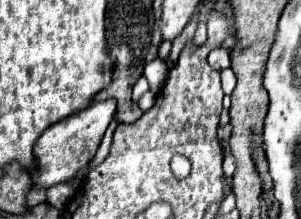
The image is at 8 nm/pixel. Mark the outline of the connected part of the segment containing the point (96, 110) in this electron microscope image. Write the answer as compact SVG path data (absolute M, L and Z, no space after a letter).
M106 100L106 102L92 104L86 110L72 114L70 118L50 126L50 130L46 130L46 134L42 134L42 138L38 138L38 146L34 146L34 158L38 158L38 174L36 176L32 174L32 178L34 178L32 188L48 190L62 182L68 182L78 170L86 168L96 154L100 140L108 128L108 124L114 118L114 112L116 112L116 102Z

